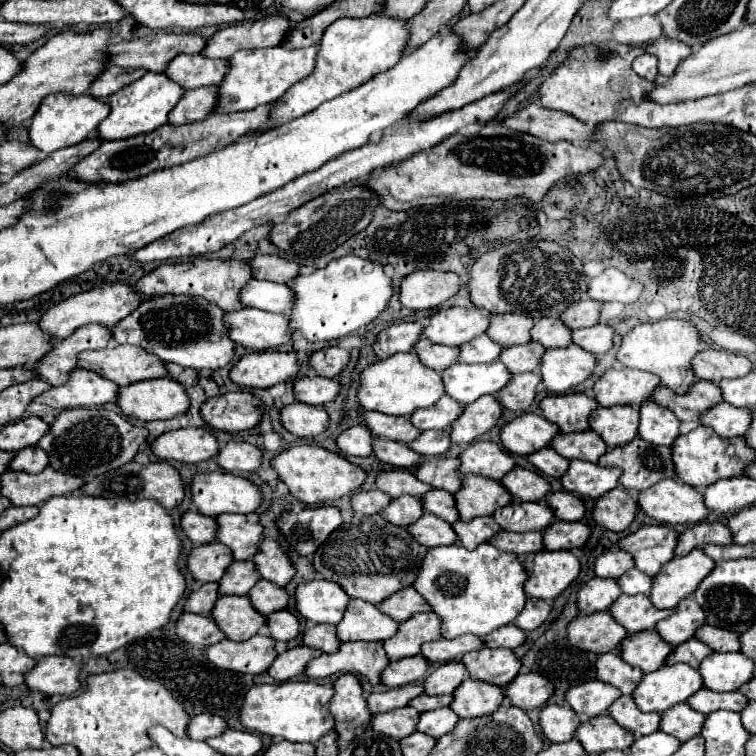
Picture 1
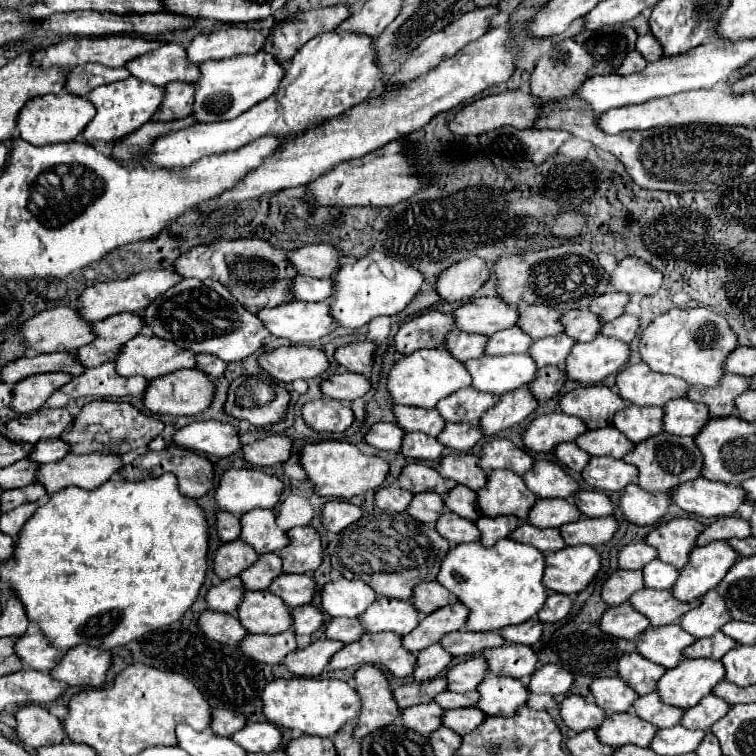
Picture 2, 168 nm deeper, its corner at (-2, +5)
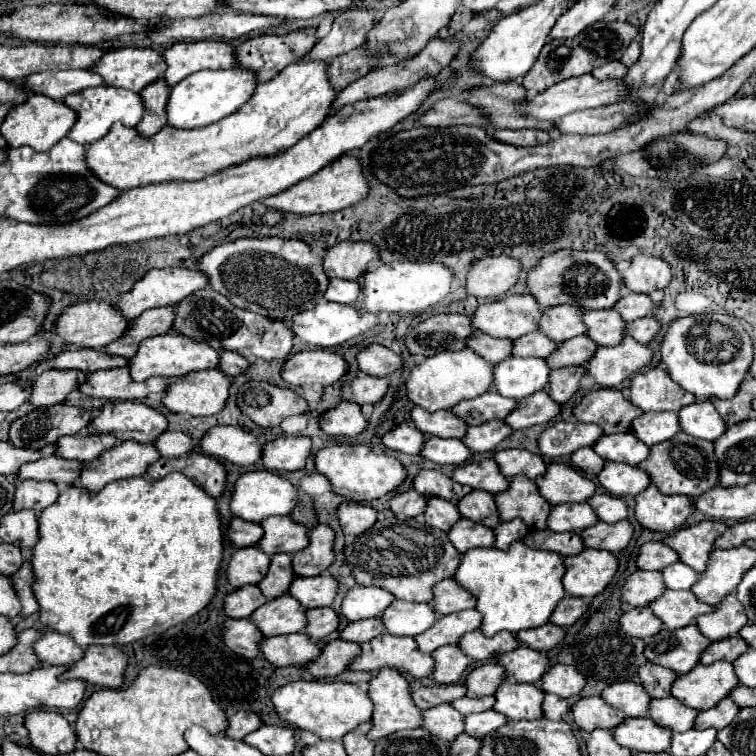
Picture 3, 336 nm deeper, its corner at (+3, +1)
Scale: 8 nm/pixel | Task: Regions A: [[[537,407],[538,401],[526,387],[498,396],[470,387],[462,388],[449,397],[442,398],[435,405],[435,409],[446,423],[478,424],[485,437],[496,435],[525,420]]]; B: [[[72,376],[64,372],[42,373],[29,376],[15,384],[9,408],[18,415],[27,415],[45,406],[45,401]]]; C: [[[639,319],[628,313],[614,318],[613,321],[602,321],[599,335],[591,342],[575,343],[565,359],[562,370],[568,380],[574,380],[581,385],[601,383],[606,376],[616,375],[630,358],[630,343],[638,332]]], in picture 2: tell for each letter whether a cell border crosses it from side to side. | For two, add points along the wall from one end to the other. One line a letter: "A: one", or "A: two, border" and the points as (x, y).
A: two, border (497, 396), (495, 403), (478, 420), (478, 423)
B: one
C: two, border (599, 335), (616, 337), (629, 345)

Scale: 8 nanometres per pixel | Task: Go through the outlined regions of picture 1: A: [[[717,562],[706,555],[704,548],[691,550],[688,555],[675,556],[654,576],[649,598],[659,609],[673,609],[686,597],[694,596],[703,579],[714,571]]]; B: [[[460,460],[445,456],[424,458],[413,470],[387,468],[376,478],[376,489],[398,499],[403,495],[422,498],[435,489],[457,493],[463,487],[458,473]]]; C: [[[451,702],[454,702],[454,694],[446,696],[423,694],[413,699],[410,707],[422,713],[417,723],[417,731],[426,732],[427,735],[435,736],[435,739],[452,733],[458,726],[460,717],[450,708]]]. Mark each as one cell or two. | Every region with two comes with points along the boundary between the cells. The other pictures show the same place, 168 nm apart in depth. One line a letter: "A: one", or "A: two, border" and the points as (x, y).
A: one
B: two, border (413, 469), (413, 472), (421, 480), (433, 487)
C: two, border (449, 708), (443, 706), (422, 713)

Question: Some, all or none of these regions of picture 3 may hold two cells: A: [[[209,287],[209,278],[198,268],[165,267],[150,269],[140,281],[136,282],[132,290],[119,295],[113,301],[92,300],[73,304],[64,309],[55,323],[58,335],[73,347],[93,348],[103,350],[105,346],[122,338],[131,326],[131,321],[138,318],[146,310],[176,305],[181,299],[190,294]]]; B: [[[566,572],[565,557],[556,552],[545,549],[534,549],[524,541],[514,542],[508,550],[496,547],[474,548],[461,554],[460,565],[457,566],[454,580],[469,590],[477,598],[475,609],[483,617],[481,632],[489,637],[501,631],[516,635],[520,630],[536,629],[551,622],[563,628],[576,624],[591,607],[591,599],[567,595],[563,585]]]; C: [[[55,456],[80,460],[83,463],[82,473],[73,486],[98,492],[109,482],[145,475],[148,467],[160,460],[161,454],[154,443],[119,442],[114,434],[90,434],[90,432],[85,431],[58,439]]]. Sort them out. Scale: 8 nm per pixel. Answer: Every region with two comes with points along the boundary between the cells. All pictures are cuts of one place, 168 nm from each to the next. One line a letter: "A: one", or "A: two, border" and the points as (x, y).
A: two, border (114, 302), (120, 312), (130, 321)
B: two, border (567, 595), (555, 606), (550, 617), (551, 620)
C: two, border (119, 443), (92, 460), (83, 463)

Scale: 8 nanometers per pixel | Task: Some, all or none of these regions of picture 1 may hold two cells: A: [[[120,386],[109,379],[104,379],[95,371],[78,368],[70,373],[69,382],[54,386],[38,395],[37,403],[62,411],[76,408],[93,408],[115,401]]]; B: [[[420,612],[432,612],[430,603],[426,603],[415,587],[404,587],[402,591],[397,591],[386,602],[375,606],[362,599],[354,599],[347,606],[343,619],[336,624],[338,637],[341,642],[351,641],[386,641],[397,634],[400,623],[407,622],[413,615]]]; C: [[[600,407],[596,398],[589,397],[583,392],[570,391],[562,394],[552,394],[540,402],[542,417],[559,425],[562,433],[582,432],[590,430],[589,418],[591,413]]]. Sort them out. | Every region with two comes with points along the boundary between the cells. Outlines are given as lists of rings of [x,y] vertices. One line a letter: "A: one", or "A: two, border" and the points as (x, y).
A: one
B: two, border (377, 607), (388, 614), (399, 623)
C: one

